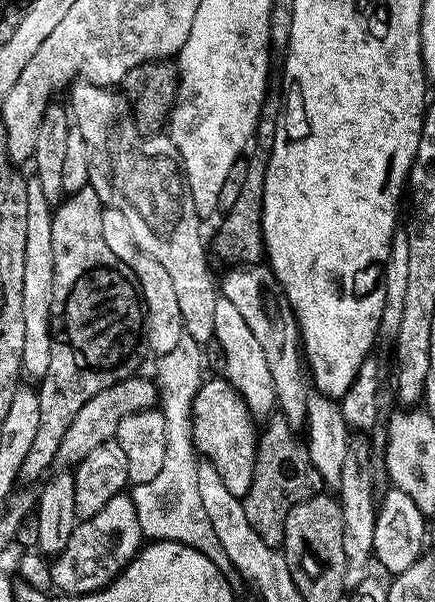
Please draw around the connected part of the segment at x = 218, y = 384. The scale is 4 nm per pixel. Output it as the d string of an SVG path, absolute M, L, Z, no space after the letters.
M209 379L202 382L195 394L193 447L208 463L215 466L215 470L219 470L219 478L223 478L223 486L227 486L231 494L244 498L251 486L257 461L259 428L253 425L255 417L245 405L245 399L237 394L228 380Z

